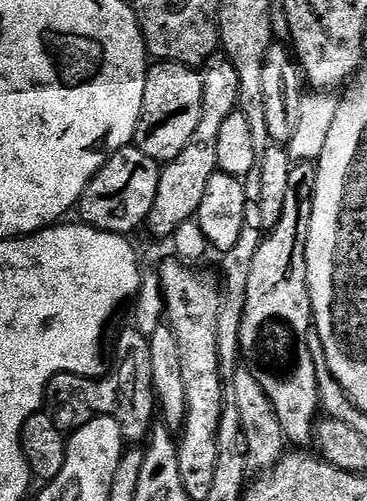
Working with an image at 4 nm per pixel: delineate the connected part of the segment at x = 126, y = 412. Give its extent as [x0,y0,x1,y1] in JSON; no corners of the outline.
[45,327,158,442]

